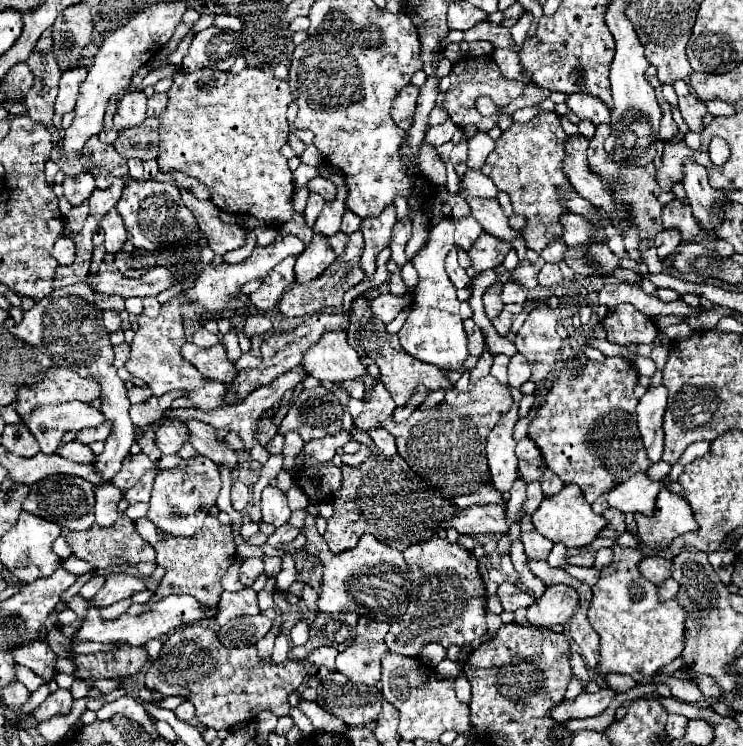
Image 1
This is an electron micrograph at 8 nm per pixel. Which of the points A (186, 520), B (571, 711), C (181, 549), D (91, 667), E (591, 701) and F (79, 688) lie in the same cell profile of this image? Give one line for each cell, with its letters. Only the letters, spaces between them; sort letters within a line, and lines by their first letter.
A
B E
C
D
F

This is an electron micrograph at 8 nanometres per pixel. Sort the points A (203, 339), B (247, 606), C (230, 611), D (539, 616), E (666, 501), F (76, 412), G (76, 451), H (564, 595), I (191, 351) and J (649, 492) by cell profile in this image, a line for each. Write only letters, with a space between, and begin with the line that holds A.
A
B C
D H
E
F
G
I
J

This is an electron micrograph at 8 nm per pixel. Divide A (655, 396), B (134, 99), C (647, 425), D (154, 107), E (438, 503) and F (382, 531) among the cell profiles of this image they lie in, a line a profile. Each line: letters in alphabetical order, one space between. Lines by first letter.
A C
B
D
E F

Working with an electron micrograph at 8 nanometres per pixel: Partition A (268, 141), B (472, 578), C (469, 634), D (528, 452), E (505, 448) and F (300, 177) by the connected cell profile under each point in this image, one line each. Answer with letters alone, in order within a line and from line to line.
A
B C
D
E
F

